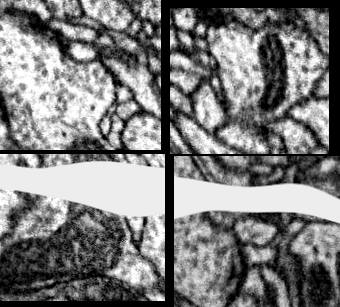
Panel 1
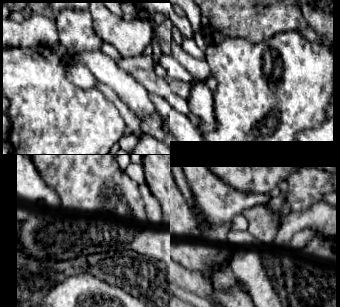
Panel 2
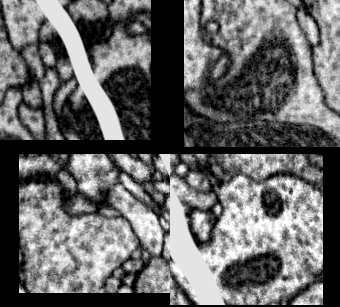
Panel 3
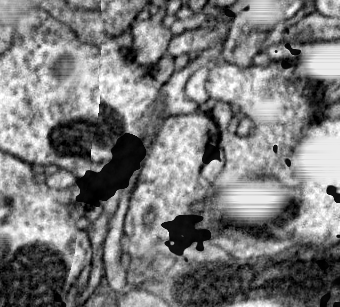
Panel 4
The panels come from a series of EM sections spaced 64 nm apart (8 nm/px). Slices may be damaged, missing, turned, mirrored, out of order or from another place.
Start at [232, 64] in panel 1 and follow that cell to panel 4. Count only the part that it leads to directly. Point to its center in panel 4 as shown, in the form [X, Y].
[49, 100]

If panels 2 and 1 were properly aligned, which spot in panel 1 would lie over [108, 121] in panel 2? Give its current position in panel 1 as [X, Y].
[99, 89]

